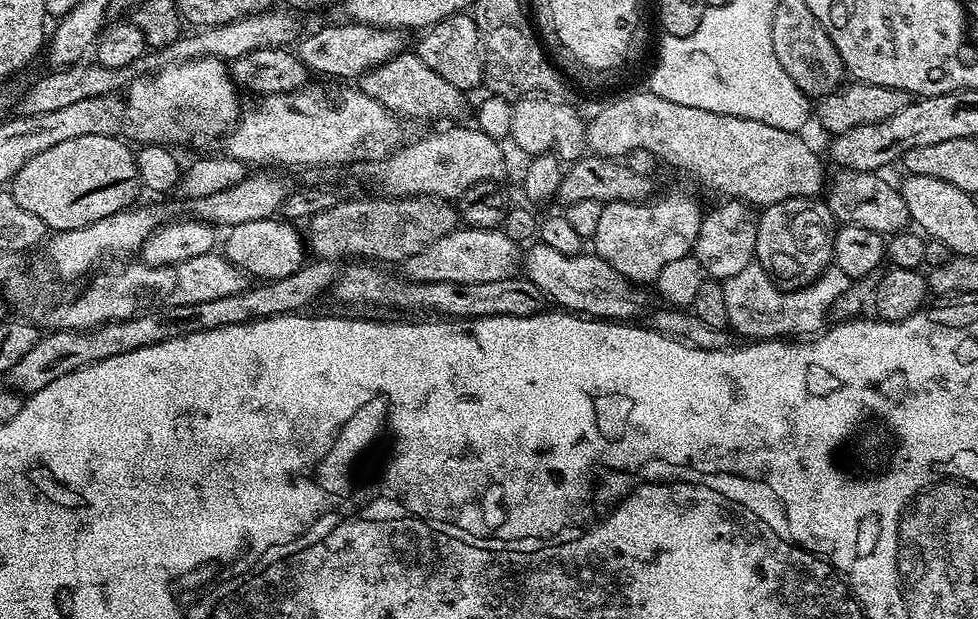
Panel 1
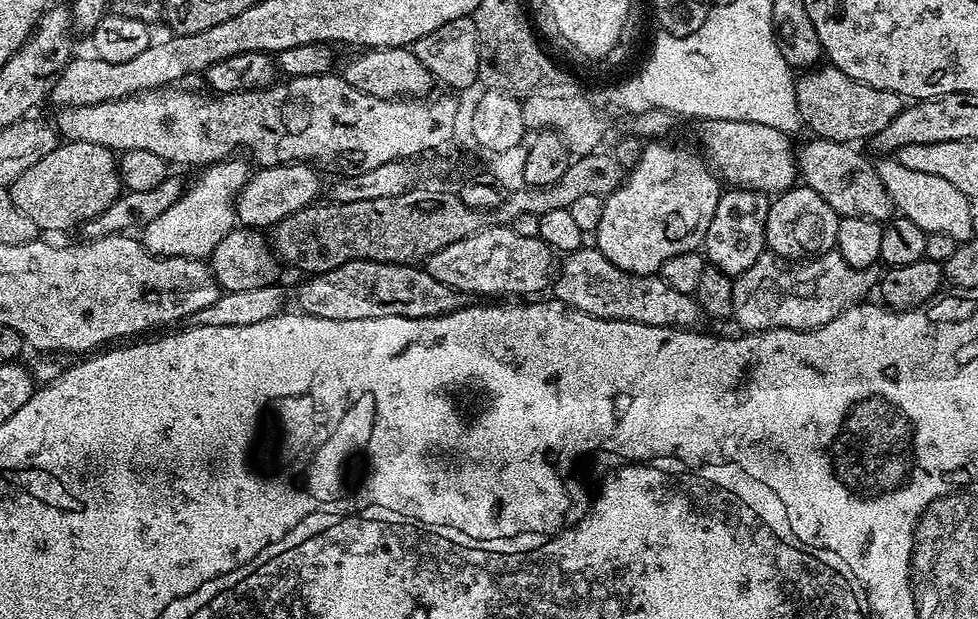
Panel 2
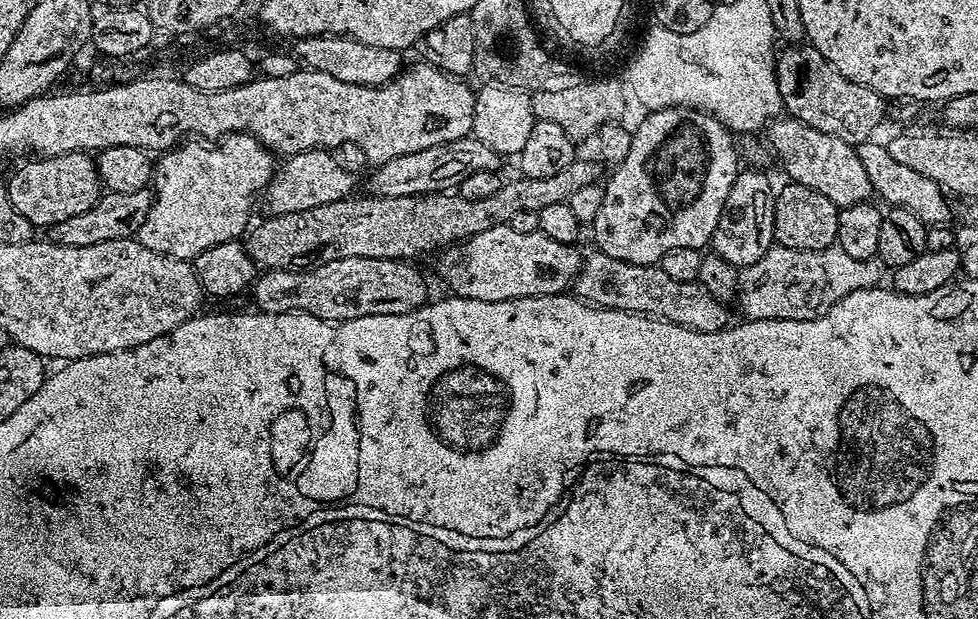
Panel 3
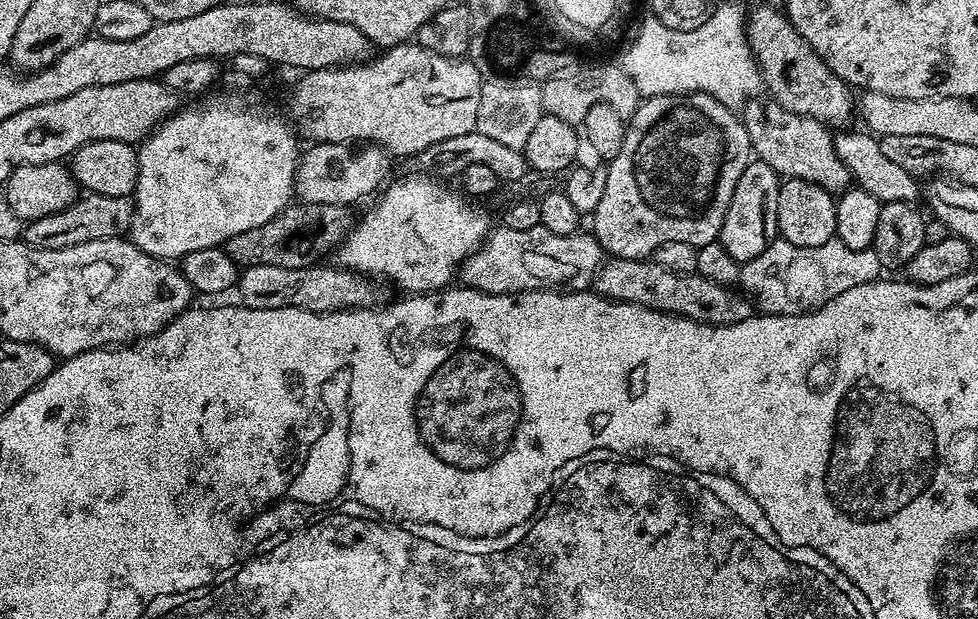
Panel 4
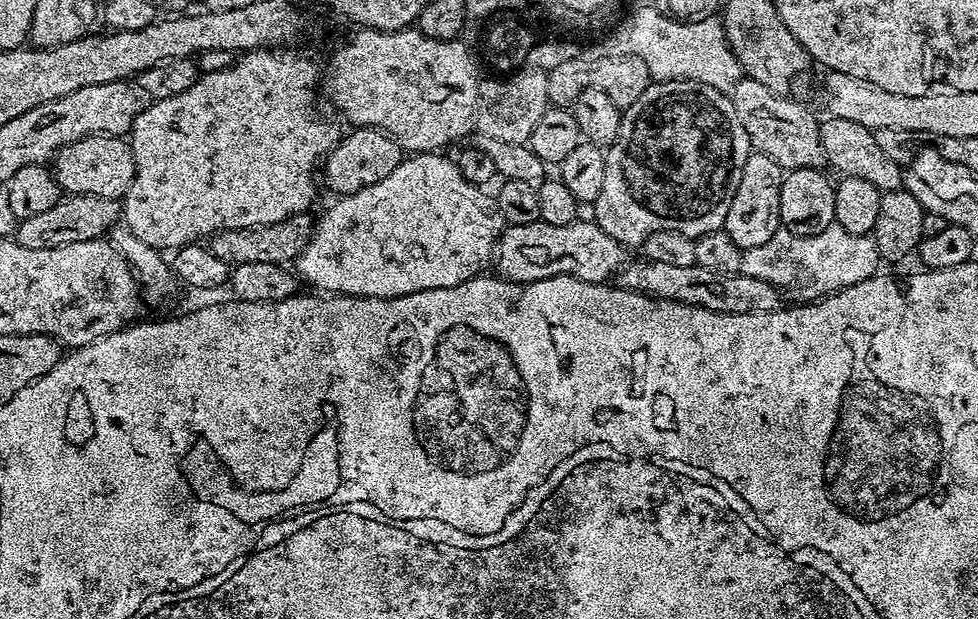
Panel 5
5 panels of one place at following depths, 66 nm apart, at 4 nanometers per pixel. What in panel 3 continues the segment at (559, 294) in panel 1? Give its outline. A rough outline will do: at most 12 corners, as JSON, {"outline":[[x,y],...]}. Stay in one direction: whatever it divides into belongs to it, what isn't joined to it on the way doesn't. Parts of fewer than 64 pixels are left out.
{"outline":[[592,250],[574,292],[596,308],[699,332],[729,305],[695,280]]}

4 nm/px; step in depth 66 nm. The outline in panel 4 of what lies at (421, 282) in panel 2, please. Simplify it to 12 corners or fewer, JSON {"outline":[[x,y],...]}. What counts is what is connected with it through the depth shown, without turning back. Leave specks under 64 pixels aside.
{"outline":[[249,264],[239,303],[254,310],[378,308],[381,281],[349,268]]}

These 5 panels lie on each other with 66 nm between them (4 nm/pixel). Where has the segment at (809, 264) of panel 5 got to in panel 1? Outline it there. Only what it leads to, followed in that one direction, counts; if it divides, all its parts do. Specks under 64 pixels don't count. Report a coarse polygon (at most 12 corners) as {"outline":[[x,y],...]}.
{"outline":[[761,264],[723,281],[728,328],[811,337],[849,285],[830,266],[785,290]]}

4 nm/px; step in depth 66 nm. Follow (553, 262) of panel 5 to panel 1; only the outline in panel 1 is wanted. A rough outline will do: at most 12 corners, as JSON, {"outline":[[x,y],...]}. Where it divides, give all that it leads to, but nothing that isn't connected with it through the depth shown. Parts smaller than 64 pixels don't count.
{"outline":[[460,226],[403,261],[414,282],[502,282],[521,249]]}

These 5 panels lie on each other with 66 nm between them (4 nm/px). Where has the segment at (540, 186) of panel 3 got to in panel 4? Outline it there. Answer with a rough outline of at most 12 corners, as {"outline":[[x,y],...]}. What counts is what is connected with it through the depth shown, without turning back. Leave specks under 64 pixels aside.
{"outline":[[293,203],[223,244],[237,266],[311,268],[354,225],[339,204]]}

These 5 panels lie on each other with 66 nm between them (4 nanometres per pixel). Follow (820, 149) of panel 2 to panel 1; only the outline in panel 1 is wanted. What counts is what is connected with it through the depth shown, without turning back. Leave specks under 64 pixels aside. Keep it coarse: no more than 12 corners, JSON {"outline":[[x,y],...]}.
{"outline":[[840,168],[826,184],[837,225],[882,237],[909,227],[899,187]]}

